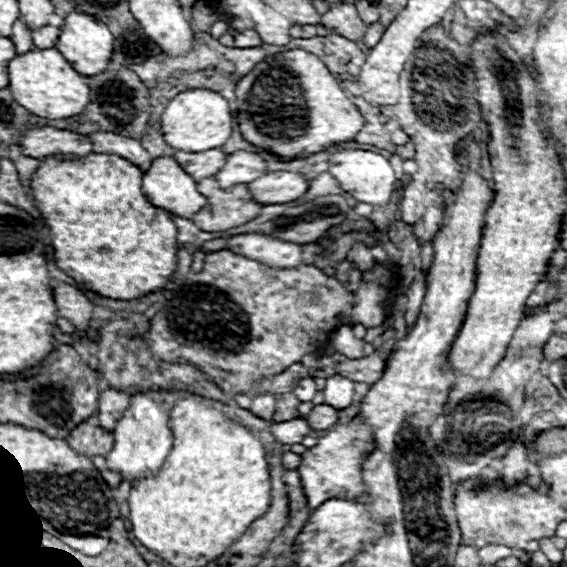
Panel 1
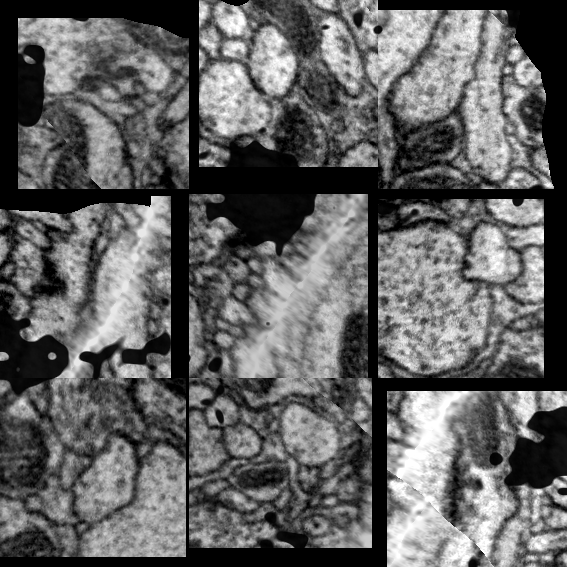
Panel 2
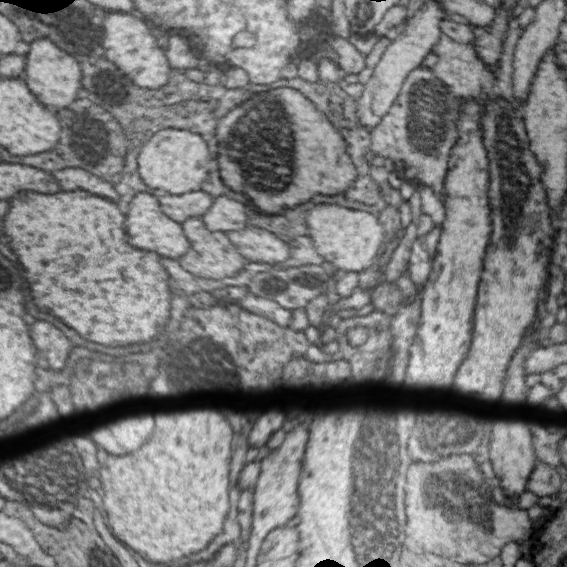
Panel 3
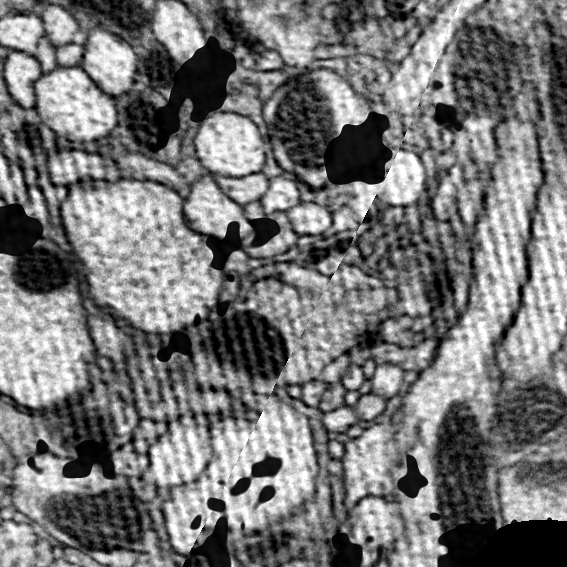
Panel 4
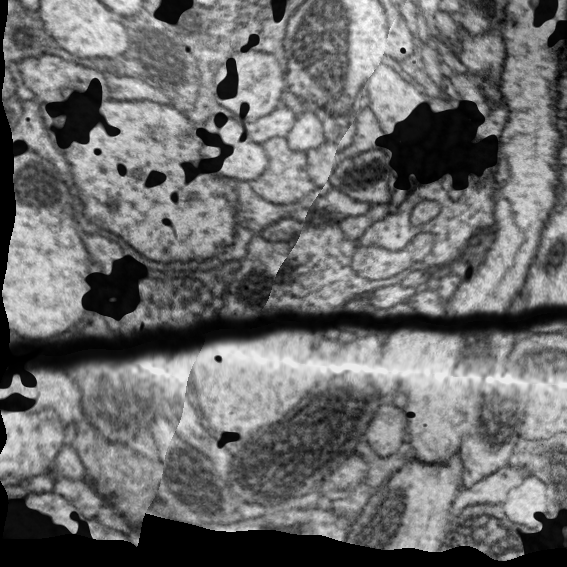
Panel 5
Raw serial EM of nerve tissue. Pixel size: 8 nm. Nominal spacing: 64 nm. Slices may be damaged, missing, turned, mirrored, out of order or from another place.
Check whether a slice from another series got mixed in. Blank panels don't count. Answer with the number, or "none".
none

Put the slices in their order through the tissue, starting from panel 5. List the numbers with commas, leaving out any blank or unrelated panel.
5, 2, 3, 4, 1

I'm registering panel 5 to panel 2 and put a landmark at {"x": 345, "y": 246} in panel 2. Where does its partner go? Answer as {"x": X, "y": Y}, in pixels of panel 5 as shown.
{"x": 469, "y": 291}

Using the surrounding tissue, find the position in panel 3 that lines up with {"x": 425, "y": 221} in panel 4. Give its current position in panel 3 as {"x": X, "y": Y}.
{"x": 377, "y": 290}

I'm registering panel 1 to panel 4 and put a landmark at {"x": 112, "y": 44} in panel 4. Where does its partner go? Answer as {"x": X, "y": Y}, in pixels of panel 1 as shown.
{"x": 88, "y": 24}

